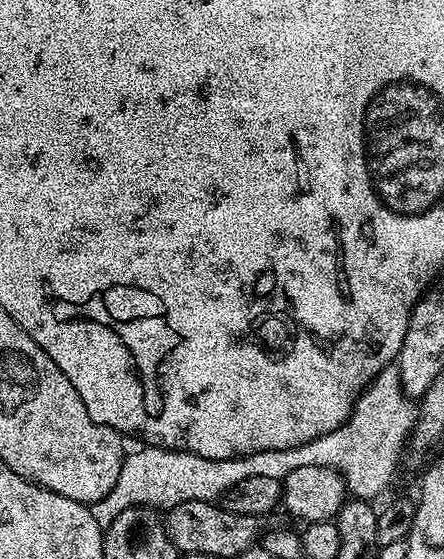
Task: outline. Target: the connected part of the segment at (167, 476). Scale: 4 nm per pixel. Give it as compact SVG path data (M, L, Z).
M391 365L385 367L362 392L361 397L356 401L354 412L347 417L344 425L332 429L330 433L324 433L322 437L316 437L312 441L290 449L268 449L251 455L238 455L235 459L209 459L191 451L170 451L166 447L139 446L139 451L134 451L131 455L129 452L123 458L120 477L116 477L116 485L107 495L100 497L100 501L92 504L92 510L96 521L104 529L112 525L112 521L116 521L116 517L120 517L124 509L133 507L169 509L184 501L218 501L221 500L223 493L232 489L232 485L236 485L236 481L245 481L247 477L276 477L283 480L288 477L288 473L293 473L296 469L304 469L304 465L320 465L340 473L346 481L347 492L353 498L374 501L377 495L385 493L386 486L394 479L398 457L404 453L415 418L415 404L402 387L397 366Z

